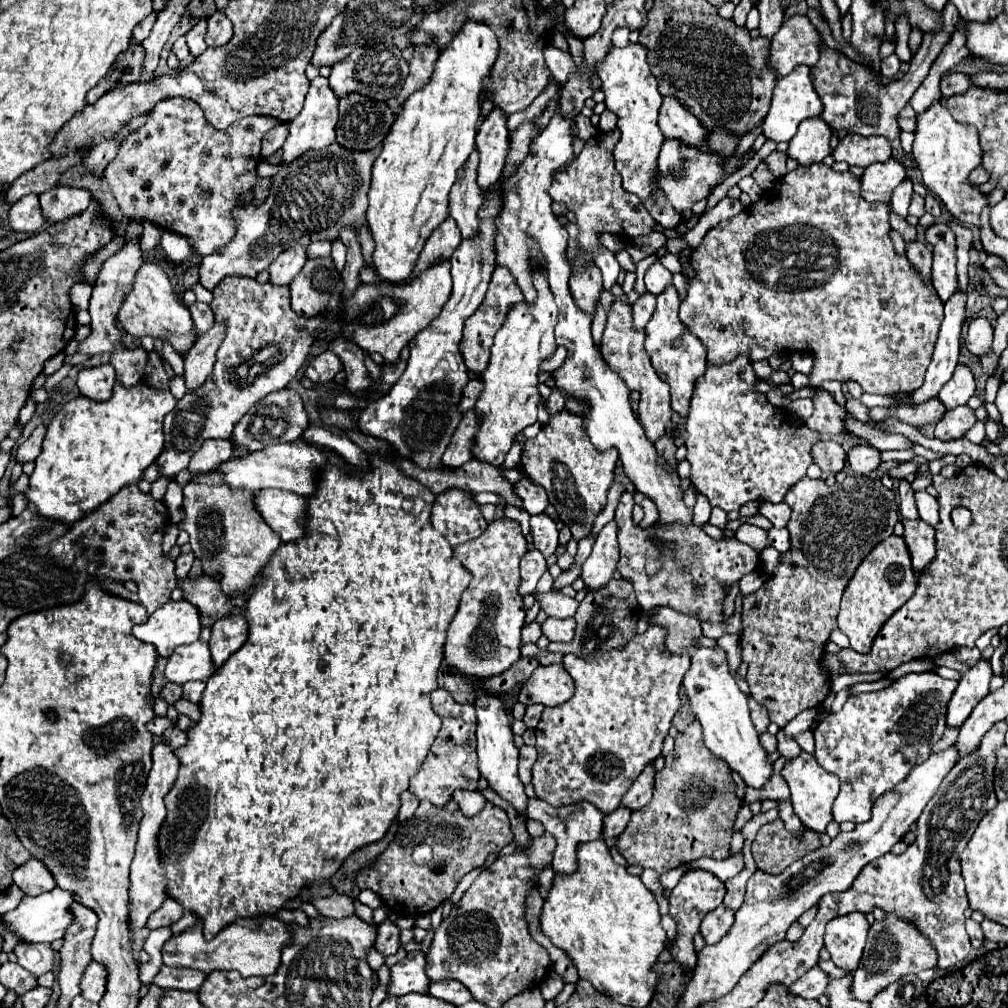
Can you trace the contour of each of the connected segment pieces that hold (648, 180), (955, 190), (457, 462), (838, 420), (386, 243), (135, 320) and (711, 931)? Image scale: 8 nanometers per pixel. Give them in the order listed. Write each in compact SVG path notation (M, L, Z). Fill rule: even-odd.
M628 45L624 49L612 47L608 57L596 67L598 77L602 79L602 93L606 109L618 117L616 129L620 131L620 141L614 147L616 169L622 175L622 187L630 193L636 193L646 209L658 225L664 229L674 229L682 215L668 203L664 193L658 189L658 153L664 143L664 135L658 127L658 111L662 107L662 97L656 87L656 79L650 73L650 65L646 61L646 49L642 45Z
M936 101L926 113L918 117L912 155L918 161L926 189L930 189L940 199L944 209L956 221L980 229L980 215L988 203L978 185L970 183L970 173L982 165L982 147L978 141L978 129L972 125L958 123L948 113L948 109L944 109L944 105Z
M466 411L452 435L450 445L446 447L442 455L442 465L448 469L458 469L466 461L472 459L470 445L472 445L472 435L476 435L478 429L478 415L474 411Z
M814 387L814 397L812 397L812 401L814 401L814 413L806 419L806 425L810 427L810 429L814 429L814 431L818 431L822 437L838 437L838 435L844 435L844 437L848 437L846 433L844 433L844 417L846 417L846 409L842 409L840 405L836 405L836 401L832 399L832 395L828 393L828 391L824 391L822 387Z
M466 21L460 33L452 39L448 49L444 49L436 61L436 69L428 87L412 93L400 117L396 117L390 133L382 143L382 151L372 167L372 183L368 191L368 211L366 221L376 243L372 253L372 269L376 275L390 283L402 283L412 275L416 259L432 235L432 231L448 217L448 193L456 181L458 169L466 163L472 149L476 147L476 125L480 123L480 85L492 69L492 59L496 59L498 41L494 31L478 21Z
M144 263L138 273L136 273L136 281L134 281L134 289L132 293L126 297L124 305L120 307L118 313L118 321L122 323L122 327L126 329L126 333L130 333L132 337L154 337L154 339L162 339L162 341L170 341L172 349L178 355L184 355L196 341L198 337L198 329L194 327L194 321L190 317L188 307L182 307L172 291L170 279L164 271L162 265L158 263Z
M720 905L712 913L708 913L700 925L700 933L706 941L706 945L718 943L728 933L732 923L734 923L734 911L730 907Z

